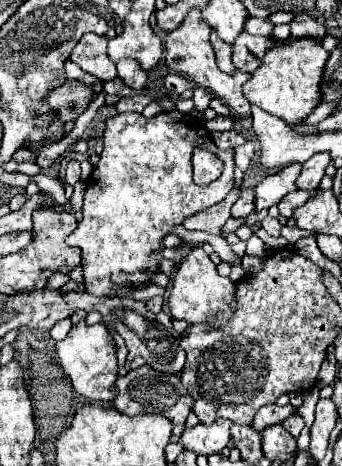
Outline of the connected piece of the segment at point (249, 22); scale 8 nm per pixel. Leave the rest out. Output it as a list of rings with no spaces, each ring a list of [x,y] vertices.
[[[248,17],[246,19],[246,33],[250,35],[264,35],[264,37],[270,37],[272,35],[272,23],[270,21],[264,21],[264,19],[256,19],[256,17]]]

